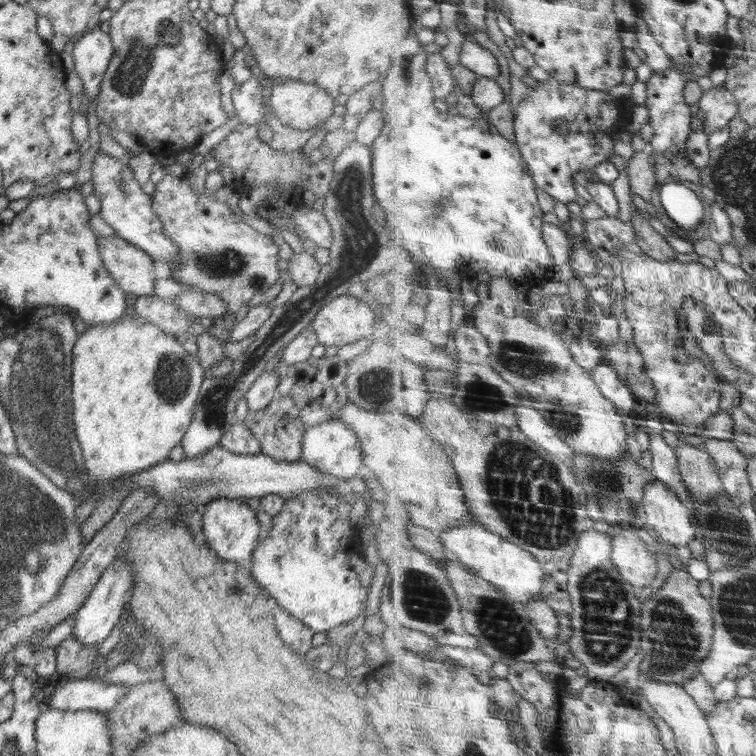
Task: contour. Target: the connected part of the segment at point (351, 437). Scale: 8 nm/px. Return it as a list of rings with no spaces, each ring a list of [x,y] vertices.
[[[332,418],[305,429],[302,439],[301,460],[336,478],[354,478],[365,472],[362,449],[356,433],[341,420]]]

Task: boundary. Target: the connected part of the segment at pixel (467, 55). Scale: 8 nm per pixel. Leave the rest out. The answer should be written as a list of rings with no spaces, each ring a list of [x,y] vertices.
[[[471,37],[464,38],[462,63],[468,66],[471,70],[474,70],[474,72],[481,77],[498,78],[502,72],[496,54],[492,54],[492,52],[486,50],[484,46],[475,43]]]

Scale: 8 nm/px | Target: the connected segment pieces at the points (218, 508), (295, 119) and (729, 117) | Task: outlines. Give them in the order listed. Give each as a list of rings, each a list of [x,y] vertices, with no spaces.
[[[218,498],[206,504],[203,533],[208,548],[220,560],[248,567],[252,562],[252,554],[258,544],[258,538],[260,538],[260,524],[248,504],[245,505],[238,499]]]
[[[291,79],[281,84],[271,81],[269,85],[272,91],[268,100],[268,107],[283,125],[298,130],[315,130],[333,115],[335,106],[333,97],[317,85]]]
[[[715,87],[705,92],[700,102],[700,111],[705,112],[706,134],[714,134],[722,128],[730,128],[731,122],[739,115],[741,106],[734,92]]]

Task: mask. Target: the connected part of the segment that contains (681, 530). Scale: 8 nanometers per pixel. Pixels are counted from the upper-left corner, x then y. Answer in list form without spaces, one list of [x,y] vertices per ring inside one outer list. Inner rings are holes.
[[[656,480],[646,490],[643,501],[648,523],[666,541],[676,547],[696,540],[692,508],[683,503],[678,492]]]

